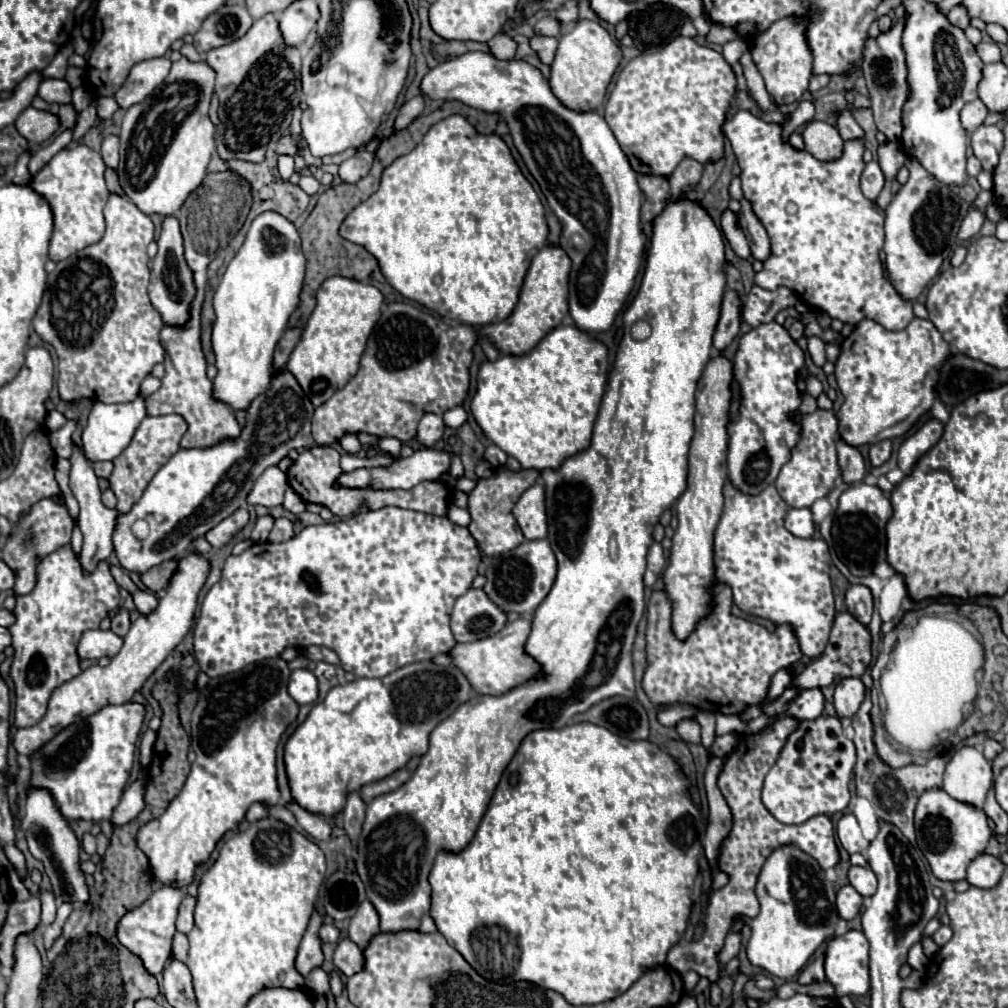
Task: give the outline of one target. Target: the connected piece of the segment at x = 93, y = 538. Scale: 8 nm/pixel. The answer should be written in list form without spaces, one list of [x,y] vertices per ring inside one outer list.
[[[72,444],[72,456],[70,456],[70,490],[74,494],[74,498],[78,500],[80,504],[80,518],[78,518],[78,524],[80,524],[80,530],[82,530],[82,536],[84,536],[84,546],[82,546],[82,552],[80,552],[80,564],[84,568],[84,572],[92,572],[96,568],[96,564],[100,560],[106,560],[114,546],[112,546],[112,532],[114,532],[114,526],[116,526],[116,510],[110,510],[102,504],[100,500],[100,488],[98,488],[98,478],[92,470],[92,462],[86,458],[84,450],[76,444]]]

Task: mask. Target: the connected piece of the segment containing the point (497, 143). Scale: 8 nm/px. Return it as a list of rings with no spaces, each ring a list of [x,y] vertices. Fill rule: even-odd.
[[[452,114],[434,124],[410,154],[400,156],[384,170],[380,188],[348,214],[340,234],[374,254],[386,280],[404,298],[444,318],[486,326],[512,314],[530,254],[546,246],[548,224],[538,194],[520,172],[504,140],[496,134],[482,136],[464,116]]]

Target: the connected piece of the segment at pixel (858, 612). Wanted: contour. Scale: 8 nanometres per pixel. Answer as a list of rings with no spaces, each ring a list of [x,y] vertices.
[[[850,586],[846,592],[846,608],[852,616],[856,616],[862,624],[868,626],[872,618],[872,594],[866,586]]]

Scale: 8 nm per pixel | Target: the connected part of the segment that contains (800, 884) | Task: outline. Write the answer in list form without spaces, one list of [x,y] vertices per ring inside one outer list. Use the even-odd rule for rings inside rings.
[[[784,846],[774,850],[766,860],[758,876],[756,896],[760,900],[760,914],[754,919],[745,916],[735,919],[742,919],[752,928],[752,938],[746,948],[748,960],[778,978],[794,978],[806,966],[810,956],[834,936],[836,922],[840,920],[836,910],[836,890],[814,858],[796,846]],[[778,902],[788,904],[788,910],[780,910]]]

